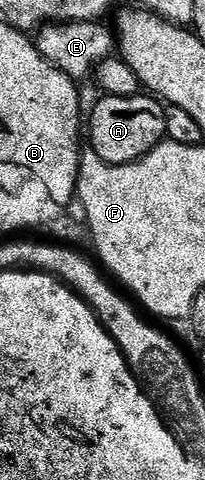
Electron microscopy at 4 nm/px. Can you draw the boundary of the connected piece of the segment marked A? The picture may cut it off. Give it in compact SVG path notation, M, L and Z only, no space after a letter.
M132 94L131 96L98 97L93 106L93 115L87 118L87 142L107 164L131 164L138 162L151 152L165 137L165 106L152 96Z

